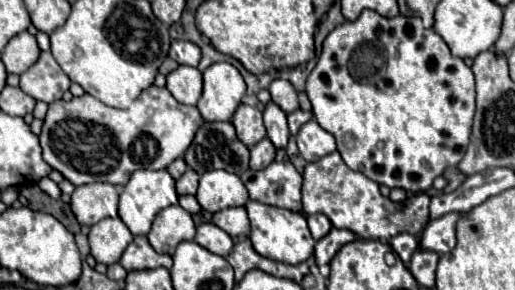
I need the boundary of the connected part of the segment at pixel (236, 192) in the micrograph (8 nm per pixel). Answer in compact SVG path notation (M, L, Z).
M223 170L203 173L195 197L199 205L209 213L217 213L229 207L241 207L249 199L243 181L235 173Z

